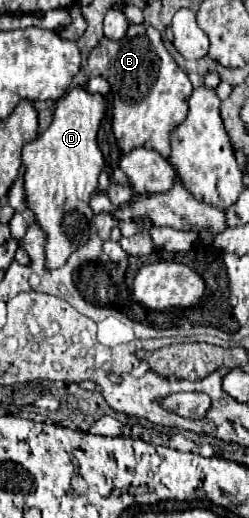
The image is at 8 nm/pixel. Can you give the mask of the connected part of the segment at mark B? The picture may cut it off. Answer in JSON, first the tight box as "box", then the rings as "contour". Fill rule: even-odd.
{"box":[89,22,193,160],"contour":[[[143,22],[139,26],[131,24],[127,34],[121,40],[101,38],[99,44],[89,54],[89,74],[91,76],[103,76],[111,86],[111,94],[113,94],[111,130],[113,130],[113,136],[117,140],[117,146],[121,148],[121,152],[129,154],[133,148],[145,146],[145,148],[159,152],[167,160],[171,156],[171,146],[169,146],[171,130],[185,120],[187,110],[189,110],[187,100],[189,100],[193,88],[191,88],[187,74],[177,66],[177,62],[167,52],[167,48],[161,40],[161,34],[153,26]]]}

